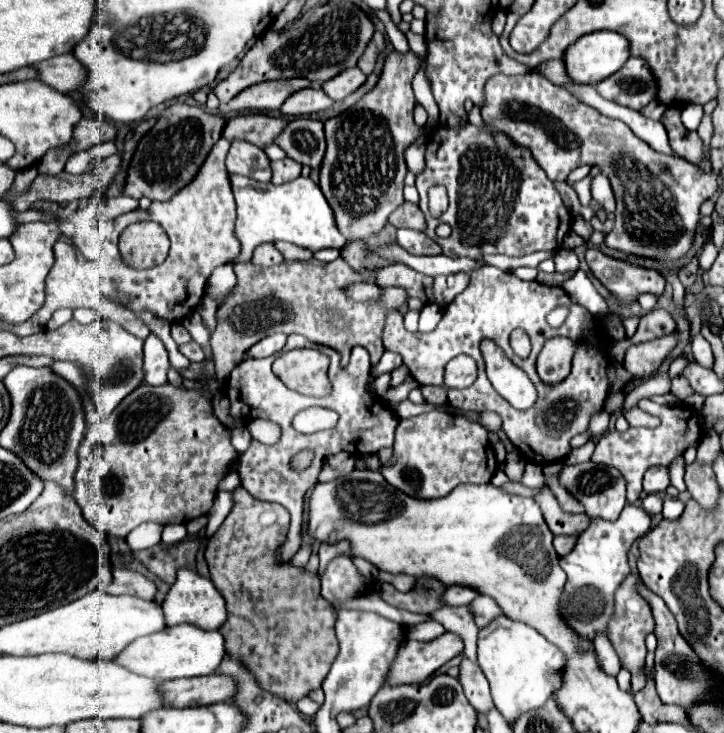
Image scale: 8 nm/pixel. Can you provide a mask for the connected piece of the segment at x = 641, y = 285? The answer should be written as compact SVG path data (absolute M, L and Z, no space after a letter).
M598 248L586 250L586 262L592 268L594 276L618 298L618 306L634 302L642 292L662 294L664 276L654 268L634 266L630 262L606 256Z

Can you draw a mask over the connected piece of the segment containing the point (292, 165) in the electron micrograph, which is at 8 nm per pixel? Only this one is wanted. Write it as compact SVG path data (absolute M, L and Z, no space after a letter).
M292 158L272 162L272 184L284 184L300 176L300 164Z

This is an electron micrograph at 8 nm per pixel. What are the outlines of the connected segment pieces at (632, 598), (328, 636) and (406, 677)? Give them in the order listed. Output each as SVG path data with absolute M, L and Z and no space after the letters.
M630 574L628 580L624 580L624 584L616 590L614 614L612 614L612 620L608 622L608 638L614 644L622 666L632 674L632 692L638 692L646 684L646 676L644 676L644 658L646 658L644 638L654 630L652 610L650 610L648 602L644 602L644 598L636 592L636 588L634 588L636 582L638 582L638 576Z
M242 486L232 492L232 498L234 506L228 518L206 546L206 562L212 582L226 600L228 620L220 626L220 634L226 640L226 654L240 660L240 664L256 678L260 688L288 702L298 702L300 698L308 696L310 690L320 688L334 658L338 656L338 640L334 632L336 612L320 596L320 580L316 574L308 574L302 568L290 566L288 562L274 562L274 550L284 540L290 524L288 510L280 504L262 502L248 496Z
M450 632L430 642L406 640L396 652L396 660L388 670L386 684L420 684L462 650L462 640Z

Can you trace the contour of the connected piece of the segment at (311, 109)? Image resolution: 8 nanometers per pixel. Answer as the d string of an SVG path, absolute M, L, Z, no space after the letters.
M302 88L302 90L294 92L280 106L280 112L284 116L308 116L308 114L316 114L316 112L326 110L326 108L330 108L330 98L322 90Z

